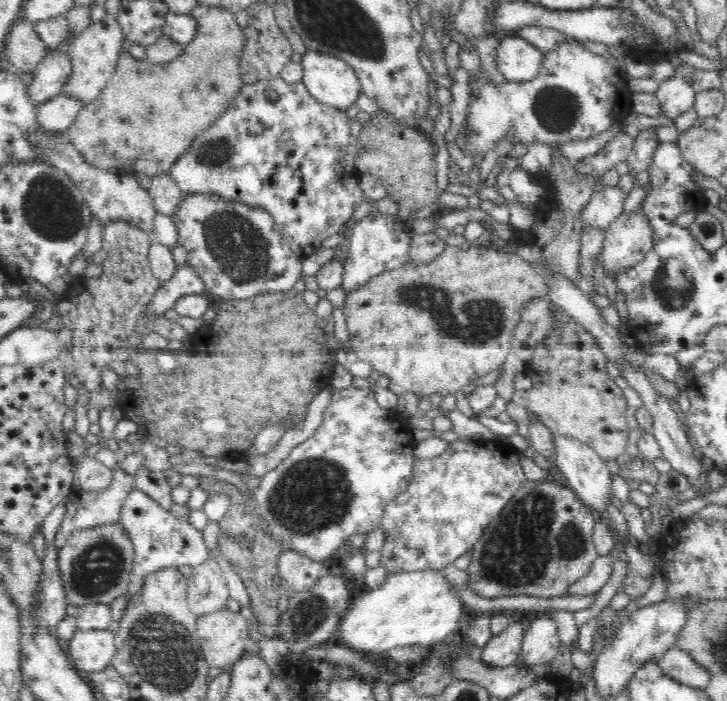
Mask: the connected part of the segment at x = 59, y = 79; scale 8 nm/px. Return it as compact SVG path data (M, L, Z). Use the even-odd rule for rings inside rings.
M65 50L47 54L31 72L32 83L26 88L34 104L42 104L61 95L72 74L72 63Z

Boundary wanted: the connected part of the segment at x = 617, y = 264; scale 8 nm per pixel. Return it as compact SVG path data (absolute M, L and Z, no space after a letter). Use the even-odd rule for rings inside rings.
M642 211L618 215L605 233L601 264L610 277L637 265L653 248L654 231Z

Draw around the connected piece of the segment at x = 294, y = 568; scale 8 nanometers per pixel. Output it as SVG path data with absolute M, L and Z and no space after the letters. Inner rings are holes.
M285 549L278 555L278 572L287 587L295 593L310 590L322 578L329 577L327 563L316 562L290 549Z

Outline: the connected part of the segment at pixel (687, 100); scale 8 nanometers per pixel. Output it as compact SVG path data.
M676 75L660 83L654 93L661 105L661 114L674 120L677 116L693 108L697 96L694 86Z

